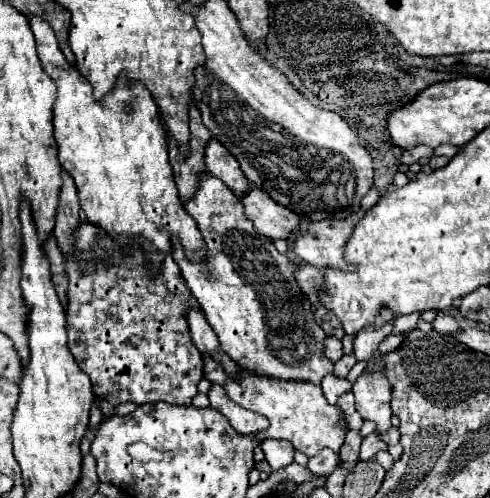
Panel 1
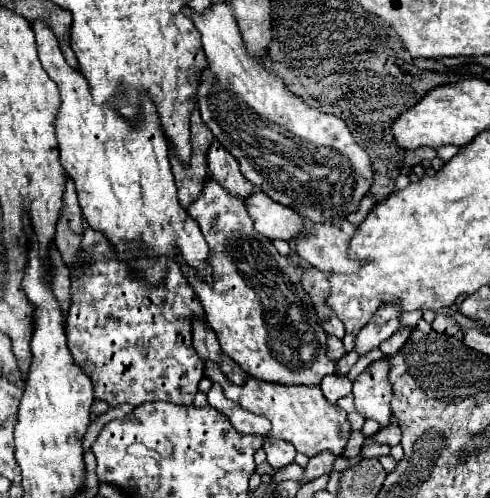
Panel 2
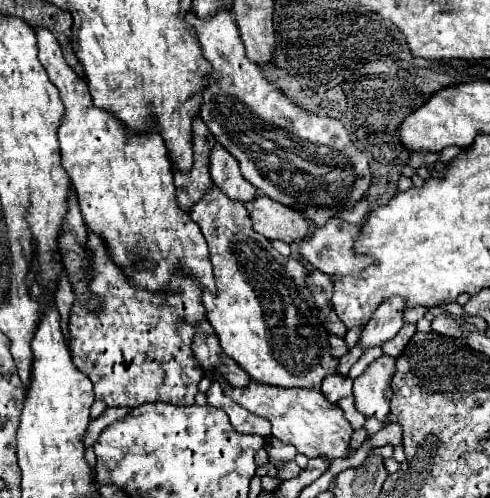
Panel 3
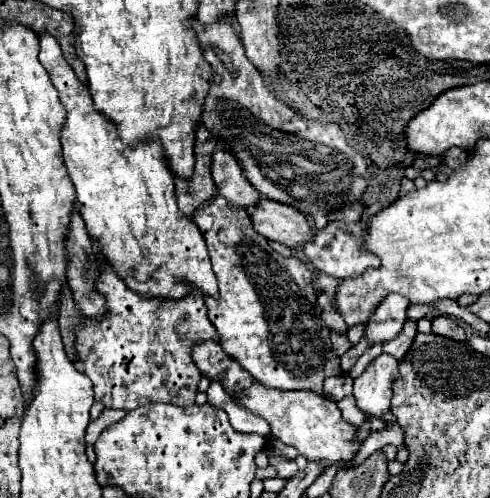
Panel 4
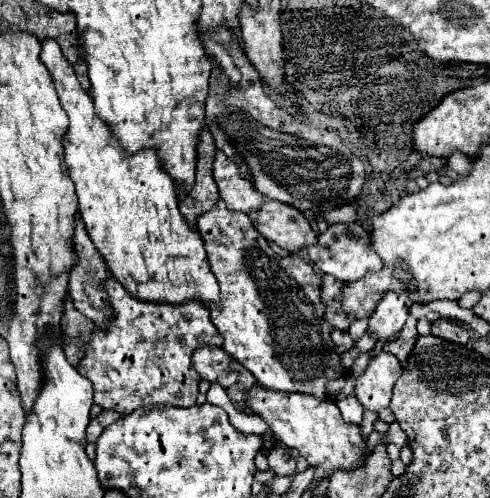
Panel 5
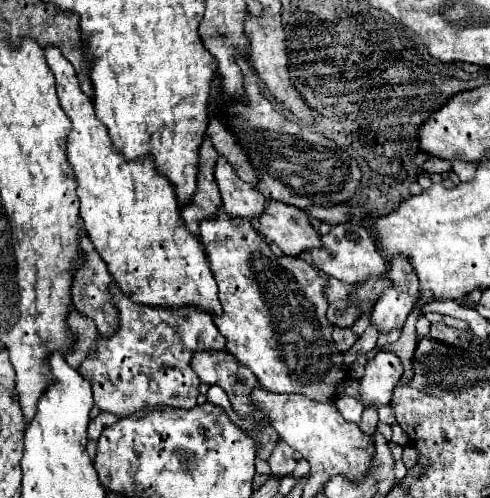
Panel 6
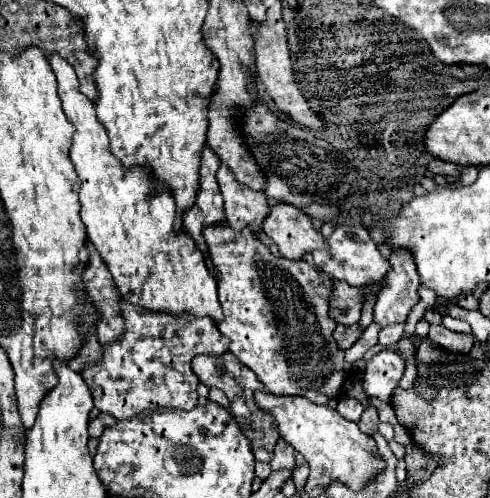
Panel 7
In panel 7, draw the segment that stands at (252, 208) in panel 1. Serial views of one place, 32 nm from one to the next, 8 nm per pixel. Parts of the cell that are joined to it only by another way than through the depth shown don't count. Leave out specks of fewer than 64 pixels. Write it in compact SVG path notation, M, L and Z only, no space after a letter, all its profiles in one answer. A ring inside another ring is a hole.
M274 204L262 226L264 234L278 244L284 258L302 260L304 254L326 248L326 240L318 230L314 230L310 218L290 204Z

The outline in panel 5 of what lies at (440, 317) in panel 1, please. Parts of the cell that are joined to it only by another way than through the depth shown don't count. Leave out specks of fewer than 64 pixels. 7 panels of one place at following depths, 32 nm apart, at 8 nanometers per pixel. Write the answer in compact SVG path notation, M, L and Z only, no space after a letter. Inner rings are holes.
M438 320L432 324L432 334L438 336L438 338L444 338L448 342L456 342L456 344L468 344L470 340L470 334L468 330L464 330L462 326L456 326L452 322L446 322L446 320Z

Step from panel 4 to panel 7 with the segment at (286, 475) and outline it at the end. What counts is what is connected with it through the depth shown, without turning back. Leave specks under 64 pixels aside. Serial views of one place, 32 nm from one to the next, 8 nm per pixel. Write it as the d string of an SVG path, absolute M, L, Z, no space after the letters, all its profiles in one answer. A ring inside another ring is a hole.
M278 438L276 448L274 448L274 458L272 458L272 470L280 470L280 468L294 468L294 450L290 448L290 444L286 444L284 438Z

